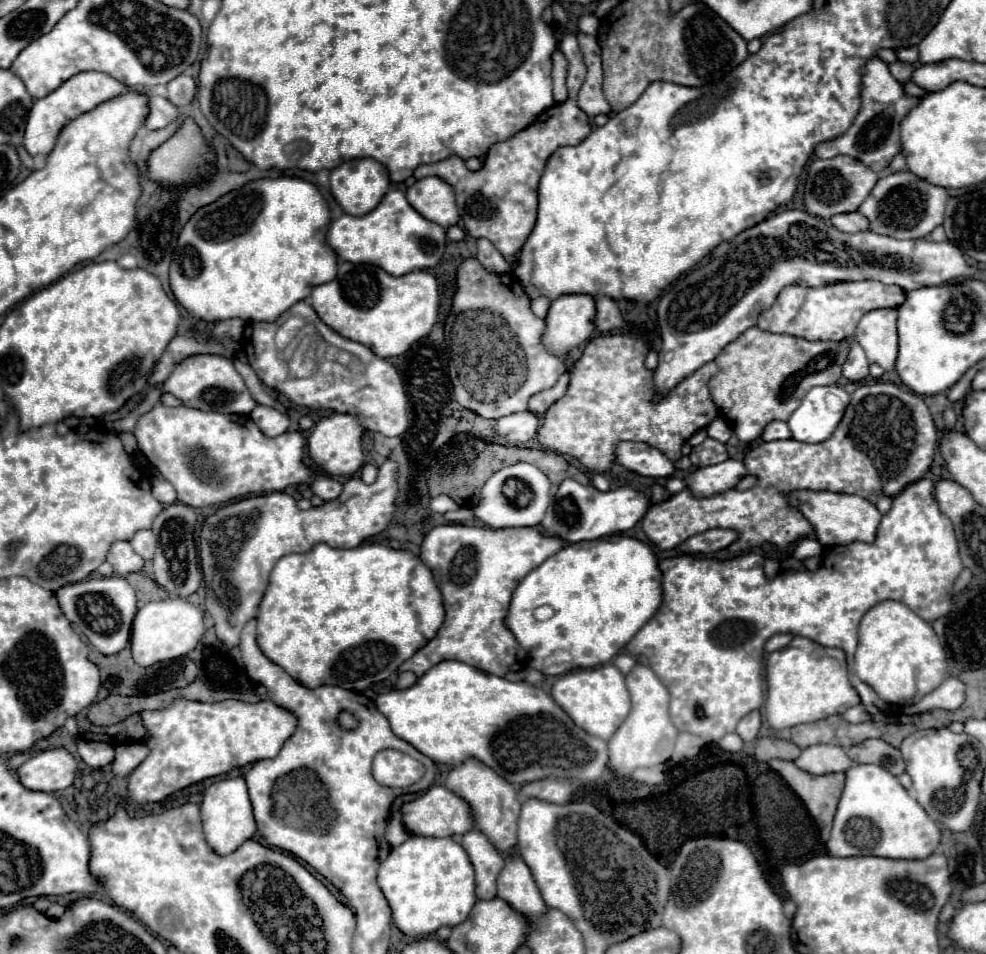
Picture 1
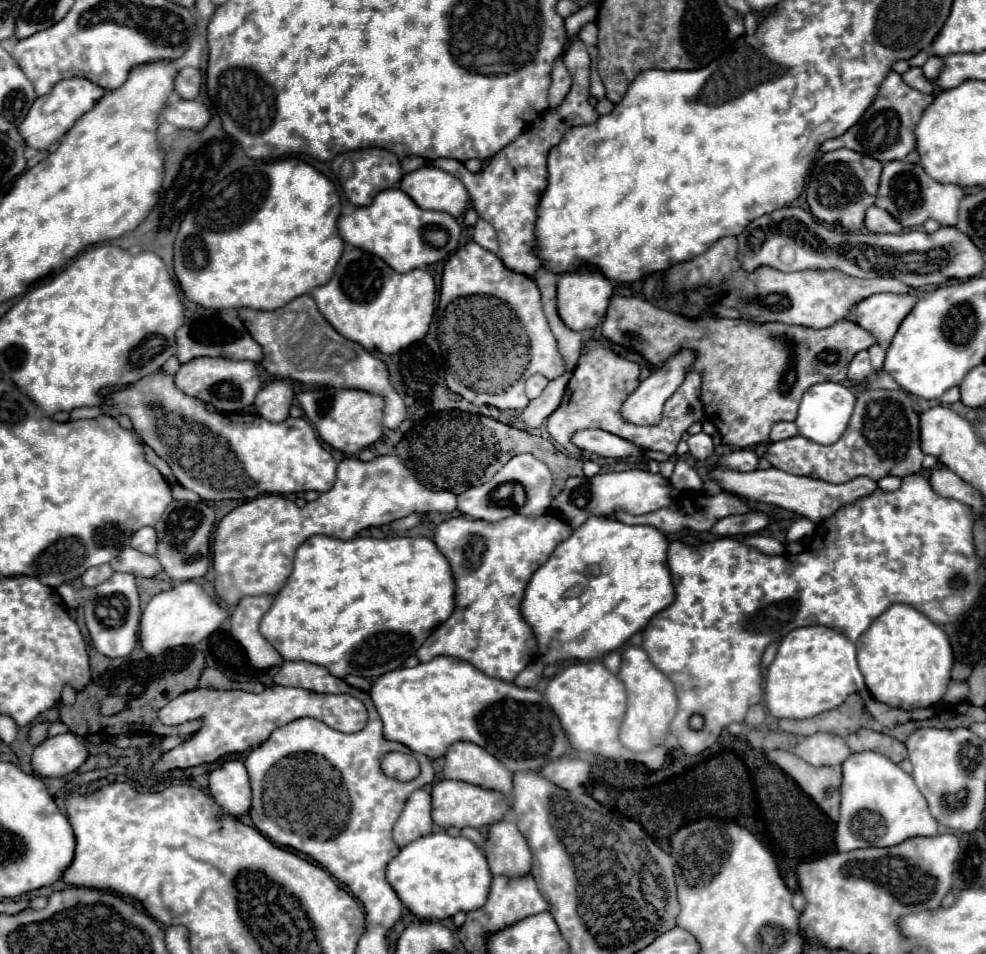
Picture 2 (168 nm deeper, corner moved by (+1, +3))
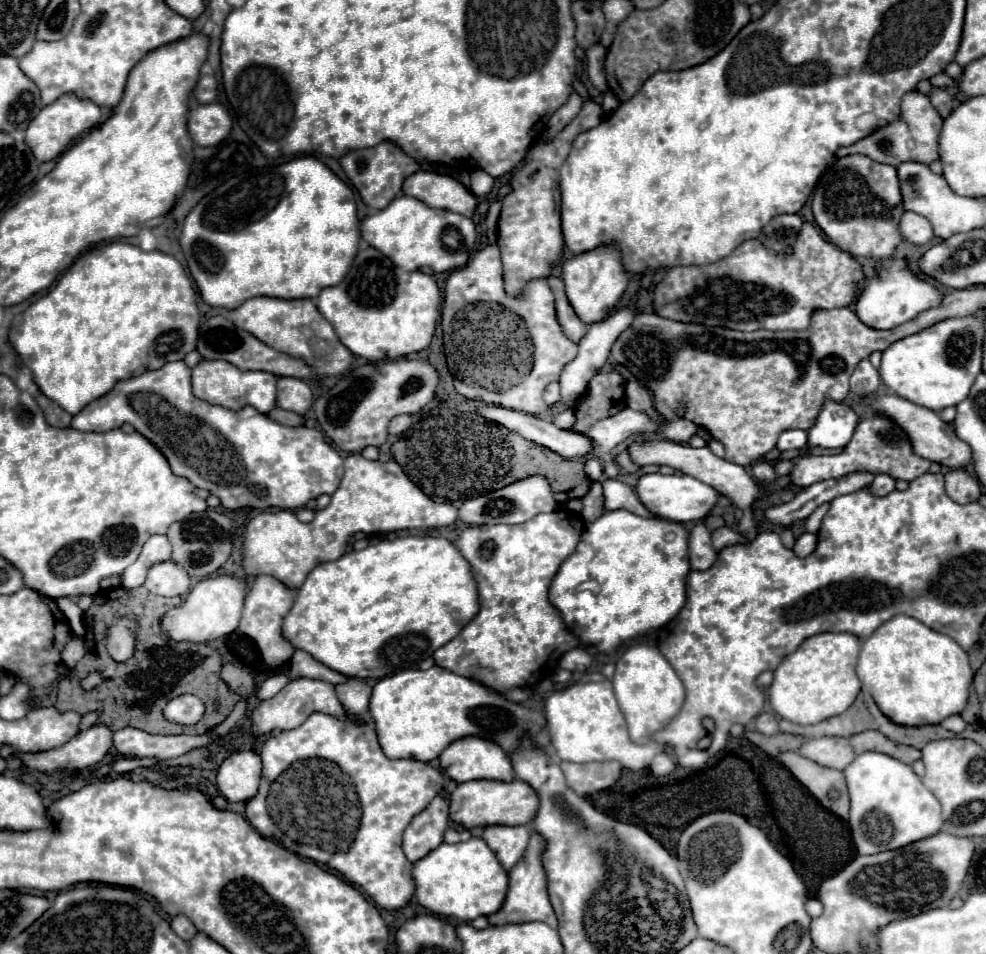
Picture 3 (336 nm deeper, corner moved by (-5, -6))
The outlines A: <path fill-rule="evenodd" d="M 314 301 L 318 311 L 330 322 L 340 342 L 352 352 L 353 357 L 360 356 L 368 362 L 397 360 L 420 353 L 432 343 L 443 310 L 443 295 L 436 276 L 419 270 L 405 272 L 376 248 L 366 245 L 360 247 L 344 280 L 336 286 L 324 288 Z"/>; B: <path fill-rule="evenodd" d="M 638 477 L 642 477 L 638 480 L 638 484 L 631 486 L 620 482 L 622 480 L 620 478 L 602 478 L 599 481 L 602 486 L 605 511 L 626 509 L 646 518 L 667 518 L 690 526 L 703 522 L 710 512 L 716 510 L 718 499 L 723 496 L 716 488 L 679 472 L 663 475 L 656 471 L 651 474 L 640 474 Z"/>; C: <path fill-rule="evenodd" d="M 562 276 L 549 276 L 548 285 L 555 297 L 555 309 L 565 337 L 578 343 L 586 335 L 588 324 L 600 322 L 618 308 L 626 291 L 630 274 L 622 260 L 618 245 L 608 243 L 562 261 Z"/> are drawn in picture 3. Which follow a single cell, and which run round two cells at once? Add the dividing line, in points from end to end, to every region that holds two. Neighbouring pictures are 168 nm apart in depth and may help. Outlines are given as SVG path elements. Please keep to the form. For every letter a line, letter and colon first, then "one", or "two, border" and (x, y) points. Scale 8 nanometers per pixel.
A: one
B: two, border (634, 485), (636, 497), (653, 516)
C: two, border (561, 277), (569, 304), (576, 315), (587, 324)

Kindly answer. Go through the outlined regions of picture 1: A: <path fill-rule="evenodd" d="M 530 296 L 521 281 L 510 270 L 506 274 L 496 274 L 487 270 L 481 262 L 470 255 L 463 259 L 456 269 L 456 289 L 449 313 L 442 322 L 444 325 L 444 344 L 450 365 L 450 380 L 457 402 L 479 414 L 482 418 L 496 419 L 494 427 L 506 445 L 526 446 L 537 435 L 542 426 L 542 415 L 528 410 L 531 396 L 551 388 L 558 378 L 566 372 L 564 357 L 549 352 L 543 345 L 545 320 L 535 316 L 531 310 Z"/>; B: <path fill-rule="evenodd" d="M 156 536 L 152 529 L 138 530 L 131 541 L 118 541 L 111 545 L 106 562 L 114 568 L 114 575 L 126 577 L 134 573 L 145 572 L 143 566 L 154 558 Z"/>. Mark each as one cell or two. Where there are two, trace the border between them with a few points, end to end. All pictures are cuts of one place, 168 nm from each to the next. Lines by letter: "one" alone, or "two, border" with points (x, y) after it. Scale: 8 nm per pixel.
A: two, border (527, 410), (515, 411), (496, 419)
B: two, border (129, 541), (130, 546), (147, 563)

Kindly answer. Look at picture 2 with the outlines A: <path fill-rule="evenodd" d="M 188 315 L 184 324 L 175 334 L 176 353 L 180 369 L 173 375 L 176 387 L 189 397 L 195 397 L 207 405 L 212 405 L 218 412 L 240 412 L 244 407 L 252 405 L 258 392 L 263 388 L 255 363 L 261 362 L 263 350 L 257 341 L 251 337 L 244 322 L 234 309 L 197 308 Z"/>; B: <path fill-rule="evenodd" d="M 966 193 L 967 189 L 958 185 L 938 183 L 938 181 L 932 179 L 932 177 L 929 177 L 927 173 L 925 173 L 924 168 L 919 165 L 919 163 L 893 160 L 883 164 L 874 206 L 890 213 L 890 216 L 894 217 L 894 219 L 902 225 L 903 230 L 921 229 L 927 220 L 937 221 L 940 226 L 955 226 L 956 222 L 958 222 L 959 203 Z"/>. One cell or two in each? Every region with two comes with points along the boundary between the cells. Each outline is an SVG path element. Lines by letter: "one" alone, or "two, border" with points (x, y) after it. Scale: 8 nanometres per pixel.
A: two, border (254, 363), (246, 359), (204, 355), (197, 356), (180, 364)
B: one

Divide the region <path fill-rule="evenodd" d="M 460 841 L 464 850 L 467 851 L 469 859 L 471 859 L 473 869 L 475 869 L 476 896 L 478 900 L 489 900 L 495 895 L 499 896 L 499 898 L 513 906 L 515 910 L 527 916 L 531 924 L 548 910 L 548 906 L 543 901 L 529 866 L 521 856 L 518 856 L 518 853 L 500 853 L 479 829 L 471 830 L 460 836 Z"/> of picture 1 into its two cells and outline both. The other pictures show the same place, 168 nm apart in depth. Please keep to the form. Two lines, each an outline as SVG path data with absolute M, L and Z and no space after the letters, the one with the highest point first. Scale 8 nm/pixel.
M479 829L460 836L460 841L475 869L477 899L489 900L495 897L496 880L505 864L505 854L497 851L497 848Z
M512 852L505 854L504 859L505 864L496 880L496 896L522 912L532 924L548 910L548 906L544 903L531 870L523 858Z

